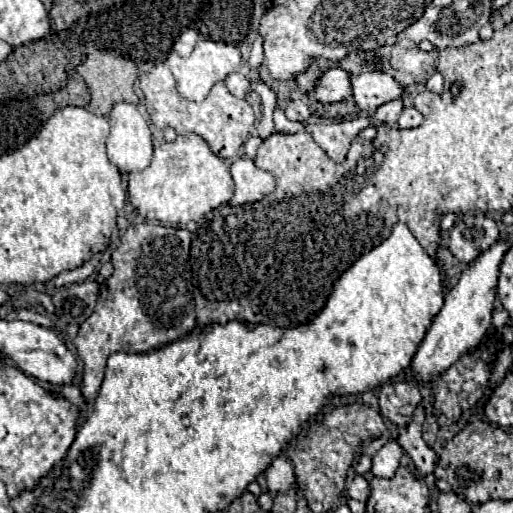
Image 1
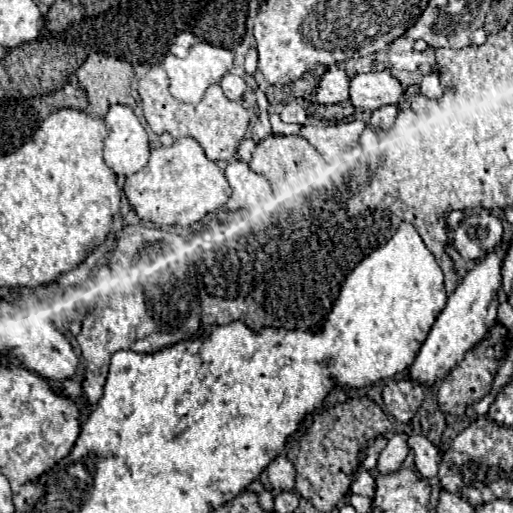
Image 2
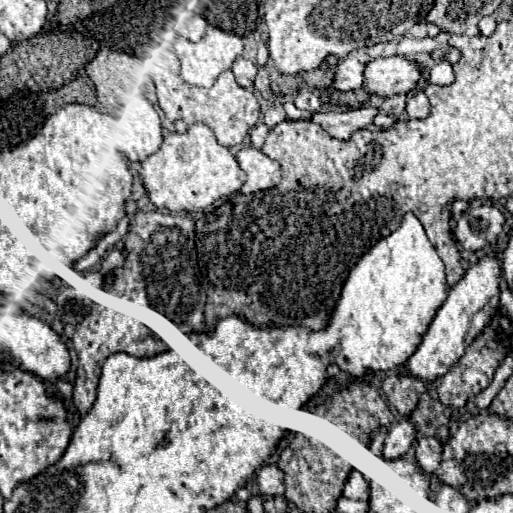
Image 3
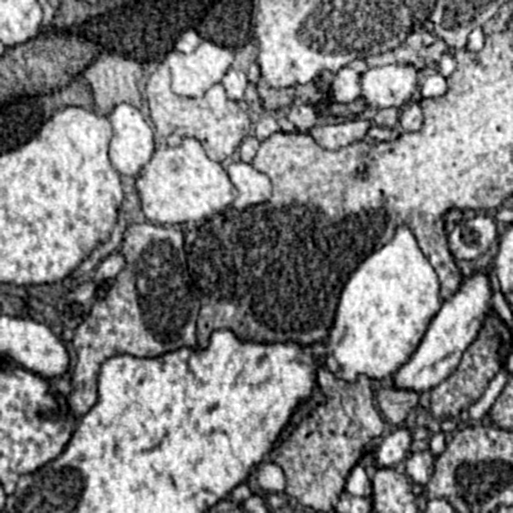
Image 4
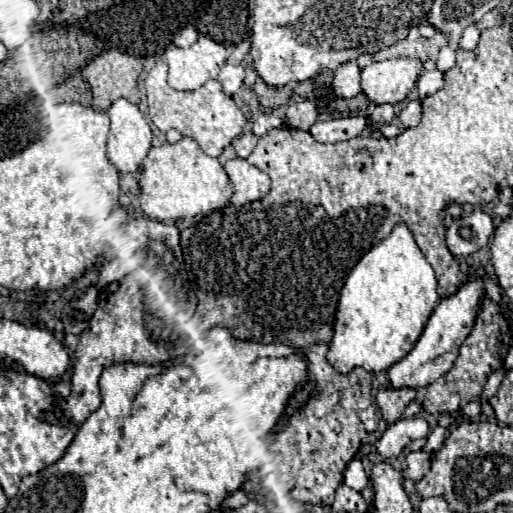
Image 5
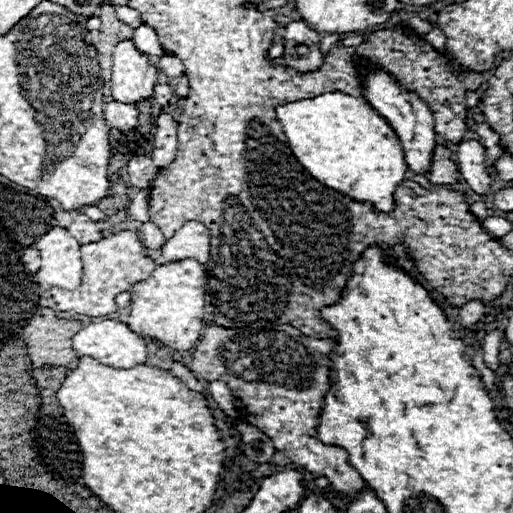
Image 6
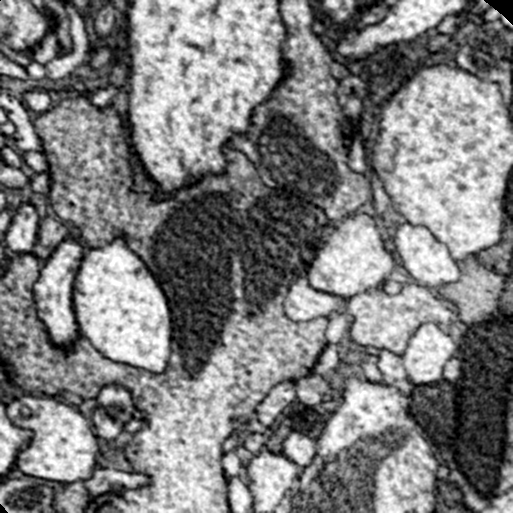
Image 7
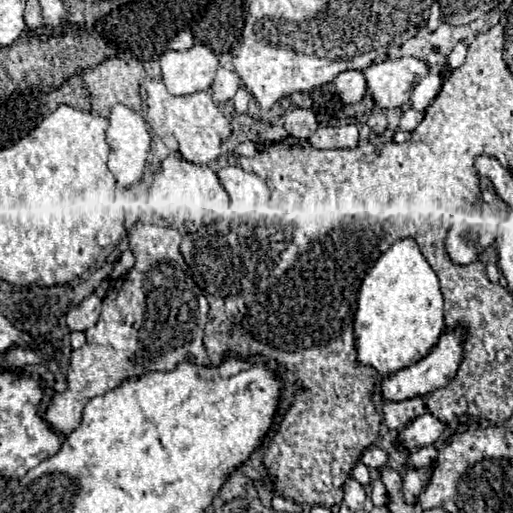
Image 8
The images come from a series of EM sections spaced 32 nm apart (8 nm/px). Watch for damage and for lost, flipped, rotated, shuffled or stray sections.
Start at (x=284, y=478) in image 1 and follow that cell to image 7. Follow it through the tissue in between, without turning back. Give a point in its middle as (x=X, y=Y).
(x=101, y=98)

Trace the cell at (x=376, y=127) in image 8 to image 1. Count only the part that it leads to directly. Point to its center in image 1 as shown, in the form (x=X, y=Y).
(x=389, y=114)

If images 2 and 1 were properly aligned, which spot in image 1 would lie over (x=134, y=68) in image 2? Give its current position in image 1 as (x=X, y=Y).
(x=139, y=66)

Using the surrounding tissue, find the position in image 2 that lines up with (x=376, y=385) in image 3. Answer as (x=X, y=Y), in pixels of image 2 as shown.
(x=375, y=393)

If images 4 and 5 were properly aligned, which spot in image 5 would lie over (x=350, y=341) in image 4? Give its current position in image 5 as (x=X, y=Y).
(x=348, y=336)

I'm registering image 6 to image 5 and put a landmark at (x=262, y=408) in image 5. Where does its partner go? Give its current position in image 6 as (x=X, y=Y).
(x=408, y=294)

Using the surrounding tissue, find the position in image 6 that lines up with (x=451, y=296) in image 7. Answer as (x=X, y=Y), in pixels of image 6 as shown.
(x=70, y=322)

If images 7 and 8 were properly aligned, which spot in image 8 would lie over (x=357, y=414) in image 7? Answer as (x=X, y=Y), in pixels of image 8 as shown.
(x=282, y=73)

